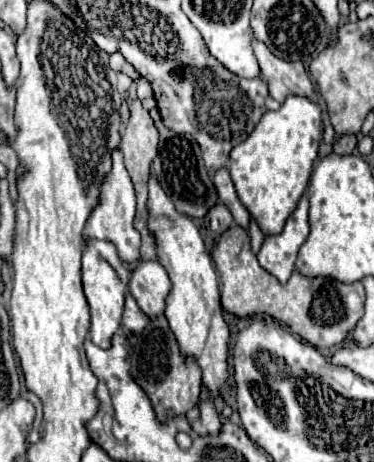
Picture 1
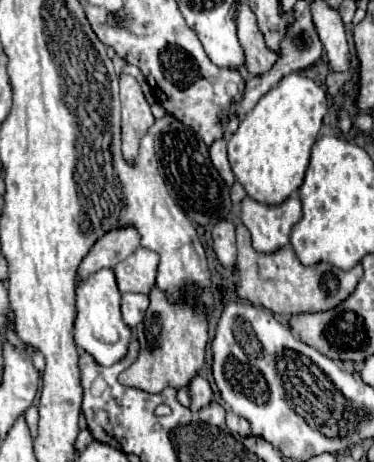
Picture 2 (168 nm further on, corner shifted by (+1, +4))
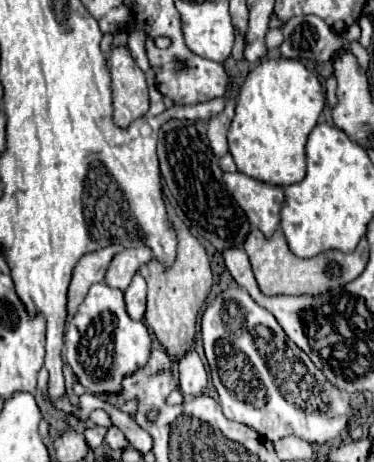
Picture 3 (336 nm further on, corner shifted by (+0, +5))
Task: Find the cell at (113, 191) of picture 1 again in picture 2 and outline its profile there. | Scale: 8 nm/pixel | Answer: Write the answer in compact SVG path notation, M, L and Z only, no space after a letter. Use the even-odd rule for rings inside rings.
M136 227L108 231L92 245L90 253L82 259L78 269L78 279L92 275L104 267L114 267L116 263L130 257L138 247L140 247L140 235Z

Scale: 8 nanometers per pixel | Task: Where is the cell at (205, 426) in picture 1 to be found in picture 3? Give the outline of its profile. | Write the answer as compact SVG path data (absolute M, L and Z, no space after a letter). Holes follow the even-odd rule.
M193 348L187 350L179 358L179 362L177 362L177 378L179 378L179 390L187 398L199 396L207 388L207 372L205 372L205 366L203 366L199 354Z

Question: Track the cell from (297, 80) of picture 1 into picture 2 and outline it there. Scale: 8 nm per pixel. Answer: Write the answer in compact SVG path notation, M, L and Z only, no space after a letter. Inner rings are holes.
M246 3L238 5L236 21L238 21L238 39L246 53L246 69L252 75L268 73L274 67L274 63L278 61L278 53L268 49L264 35L256 27L254 13L250 11L250 7Z

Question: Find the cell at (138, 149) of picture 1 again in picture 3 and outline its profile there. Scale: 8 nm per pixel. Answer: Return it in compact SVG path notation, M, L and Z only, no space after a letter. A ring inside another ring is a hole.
M111 46L107 54L113 92L113 122L127 128L131 120L143 116L149 108L147 82L141 68L135 64L127 46Z

